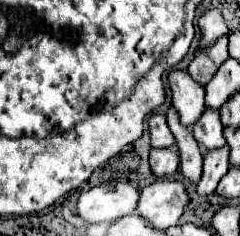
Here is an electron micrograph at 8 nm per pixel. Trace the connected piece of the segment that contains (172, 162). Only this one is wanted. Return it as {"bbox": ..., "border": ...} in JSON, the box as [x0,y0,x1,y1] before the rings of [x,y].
{"bbox":[151,146,179,176],"border":[[[169,146],[169,148],[161,148],[161,150],[151,150],[151,170],[157,176],[171,176],[177,166],[179,166],[179,158],[177,158],[177,148]]]}

